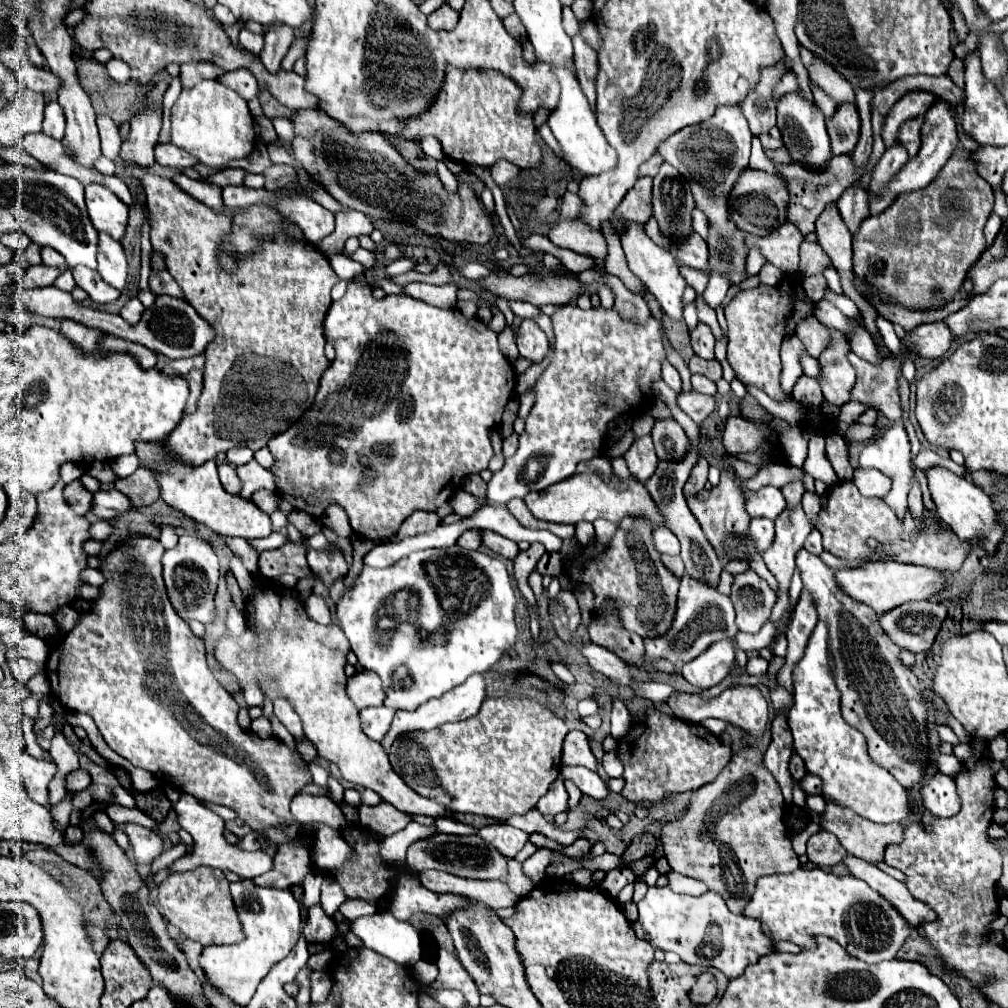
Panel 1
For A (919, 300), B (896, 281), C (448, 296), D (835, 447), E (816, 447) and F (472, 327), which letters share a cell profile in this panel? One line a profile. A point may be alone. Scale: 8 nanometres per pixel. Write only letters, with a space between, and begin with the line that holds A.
A B
C
D
E
F

